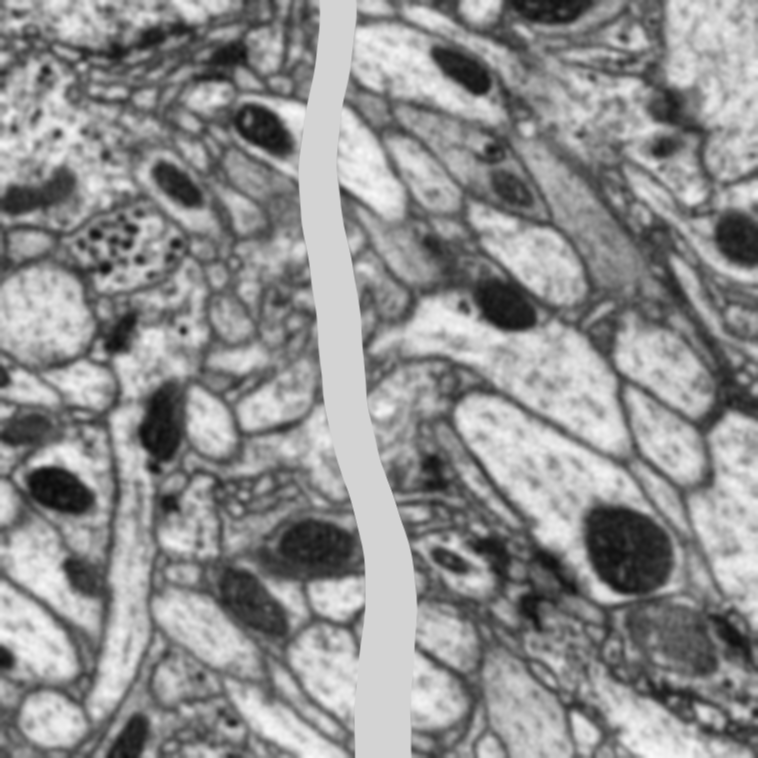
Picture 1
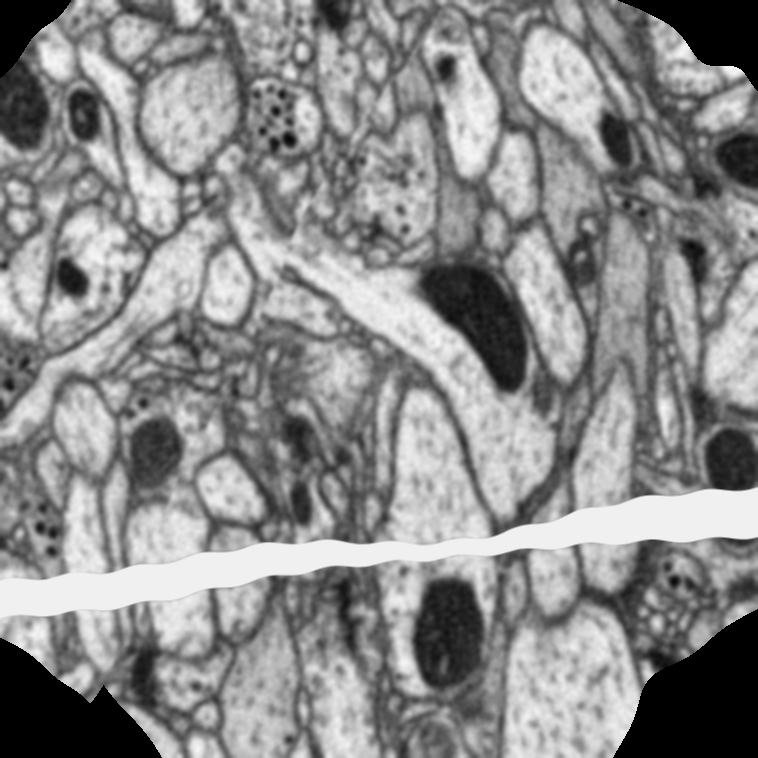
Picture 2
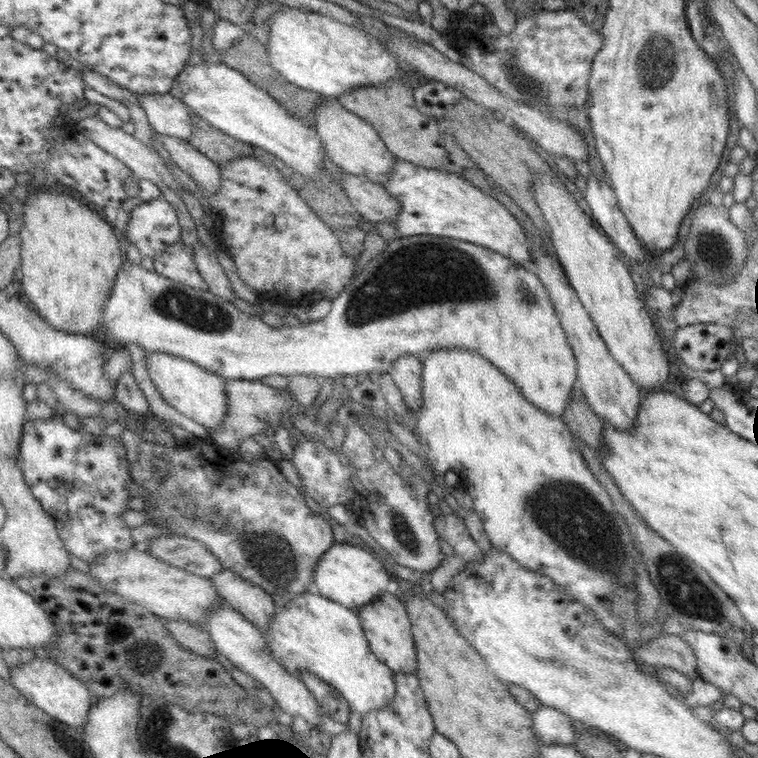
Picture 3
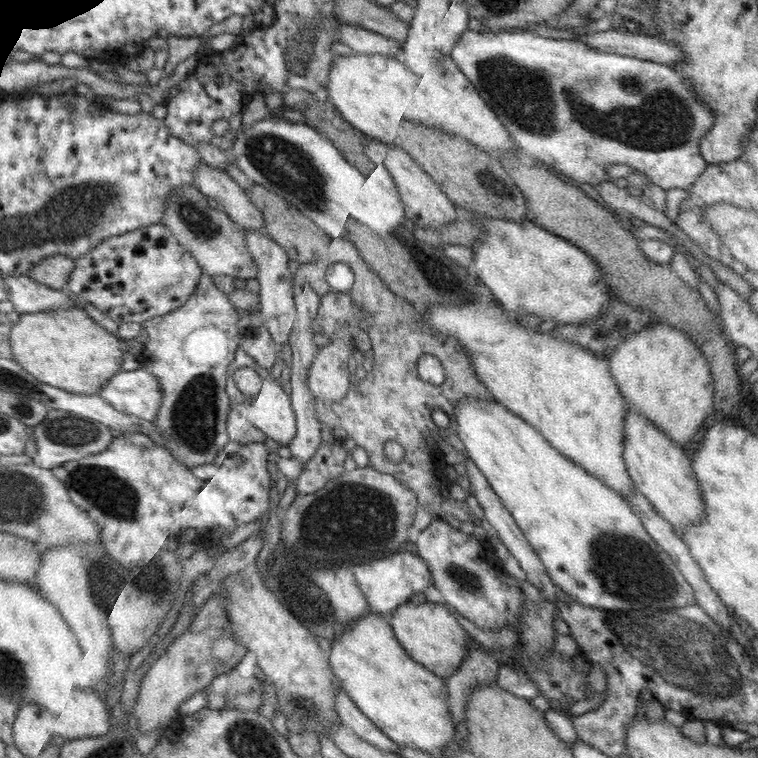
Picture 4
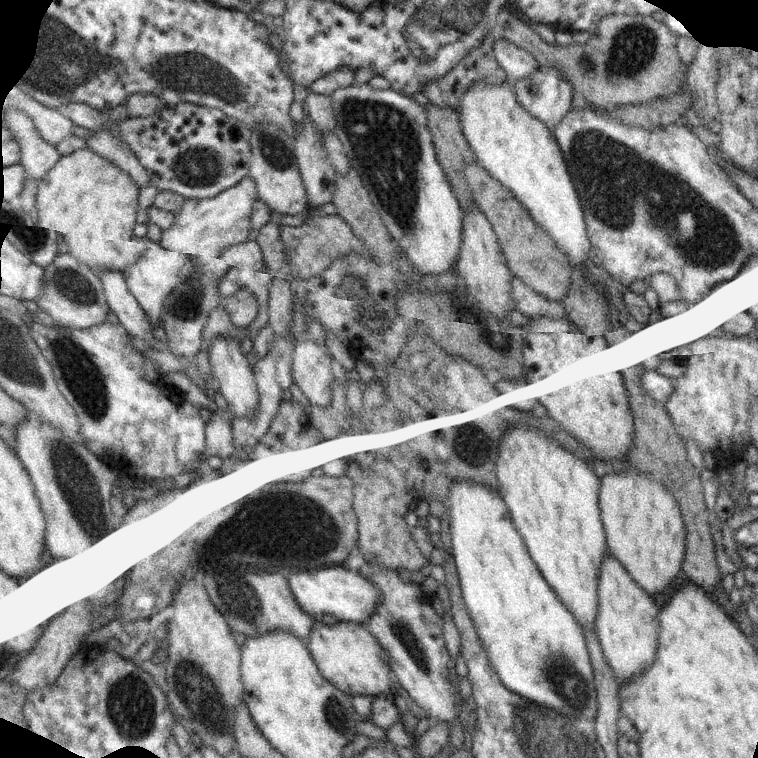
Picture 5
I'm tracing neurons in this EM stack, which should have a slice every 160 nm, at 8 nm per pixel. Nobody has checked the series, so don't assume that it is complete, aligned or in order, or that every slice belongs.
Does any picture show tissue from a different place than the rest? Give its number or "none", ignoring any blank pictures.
none

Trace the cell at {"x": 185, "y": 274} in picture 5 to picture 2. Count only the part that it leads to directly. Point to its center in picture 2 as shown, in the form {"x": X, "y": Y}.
{"x": 158, "y": 207}

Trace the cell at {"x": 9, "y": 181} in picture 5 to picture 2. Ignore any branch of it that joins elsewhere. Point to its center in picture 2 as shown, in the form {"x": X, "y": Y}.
{"x": 57, "y": 54}

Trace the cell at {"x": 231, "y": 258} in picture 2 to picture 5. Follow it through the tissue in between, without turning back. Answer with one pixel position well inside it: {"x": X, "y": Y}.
{"x": 229, "y": 367}

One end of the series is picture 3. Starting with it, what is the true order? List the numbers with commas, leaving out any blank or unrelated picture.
3, 2, 1, 4, 5

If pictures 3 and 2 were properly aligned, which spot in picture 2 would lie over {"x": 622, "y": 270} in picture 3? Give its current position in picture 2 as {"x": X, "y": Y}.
{"x": 645, "y": 422}

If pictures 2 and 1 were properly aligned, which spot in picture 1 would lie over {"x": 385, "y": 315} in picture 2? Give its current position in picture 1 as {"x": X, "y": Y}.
{"x": 389, "y": 348}

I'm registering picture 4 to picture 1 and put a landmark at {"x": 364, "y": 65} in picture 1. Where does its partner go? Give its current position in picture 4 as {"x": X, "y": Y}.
{"x": 326, "y": 85}

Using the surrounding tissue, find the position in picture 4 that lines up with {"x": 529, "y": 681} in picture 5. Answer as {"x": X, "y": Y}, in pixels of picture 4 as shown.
{"x": 617, "y": 594}

